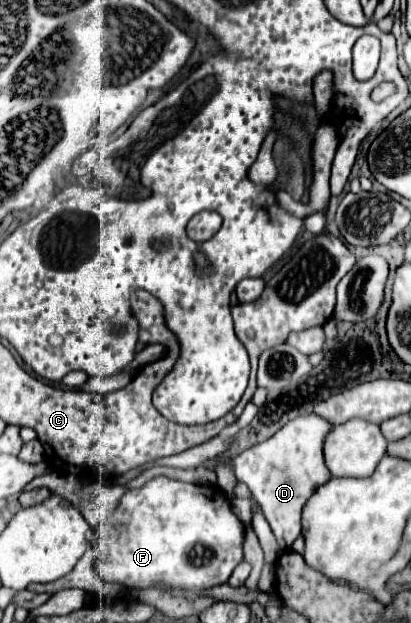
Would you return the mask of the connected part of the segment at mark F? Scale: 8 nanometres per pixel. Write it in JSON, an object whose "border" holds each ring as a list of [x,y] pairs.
{"border":[[[159,475],[159,477],[153,477],[151,481],[147,481],[141,489],[129,489],[119,499],[119,505],[109,513],[107,525],[103,529],[103,539],[105,539],[105,545],[107,545],[107,549],[105,549],[105,561],[97,563],[97,571],[99,571],[99,575],[101,575],[103,581],[107,581],[107,583],[119,583],[119,585],[129,587],[129,589],[147,589],[147,587],[153,587],[153,585],[165,585],[171,591],[205,591],[205,589],[211,589],[215,585],[227,583],[227,579],[231,577],[233,569],[243,561],[245,527],[239,521],[239,517],[233,513],[227,495],[219,487],[215,487],[215,485],[193,485],[193,483],[183,483],[183,481],[175,481],[175,479]]]}

